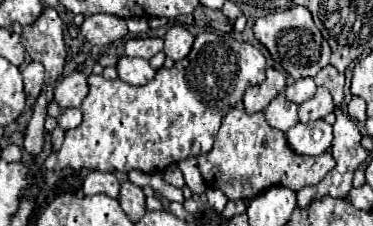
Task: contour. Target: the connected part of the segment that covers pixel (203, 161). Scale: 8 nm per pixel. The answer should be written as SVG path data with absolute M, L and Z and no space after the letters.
M232 108L216 134L214 148L198 156L198 168L208 188L222 190L230 200L254 198L270 186L286 186L292 192L298 192L304 186L318 184L326 172L334 168L334 158L330 152L318 156L300 156L296 154L282 130L274 130L262 112L248 116L244 110Z

